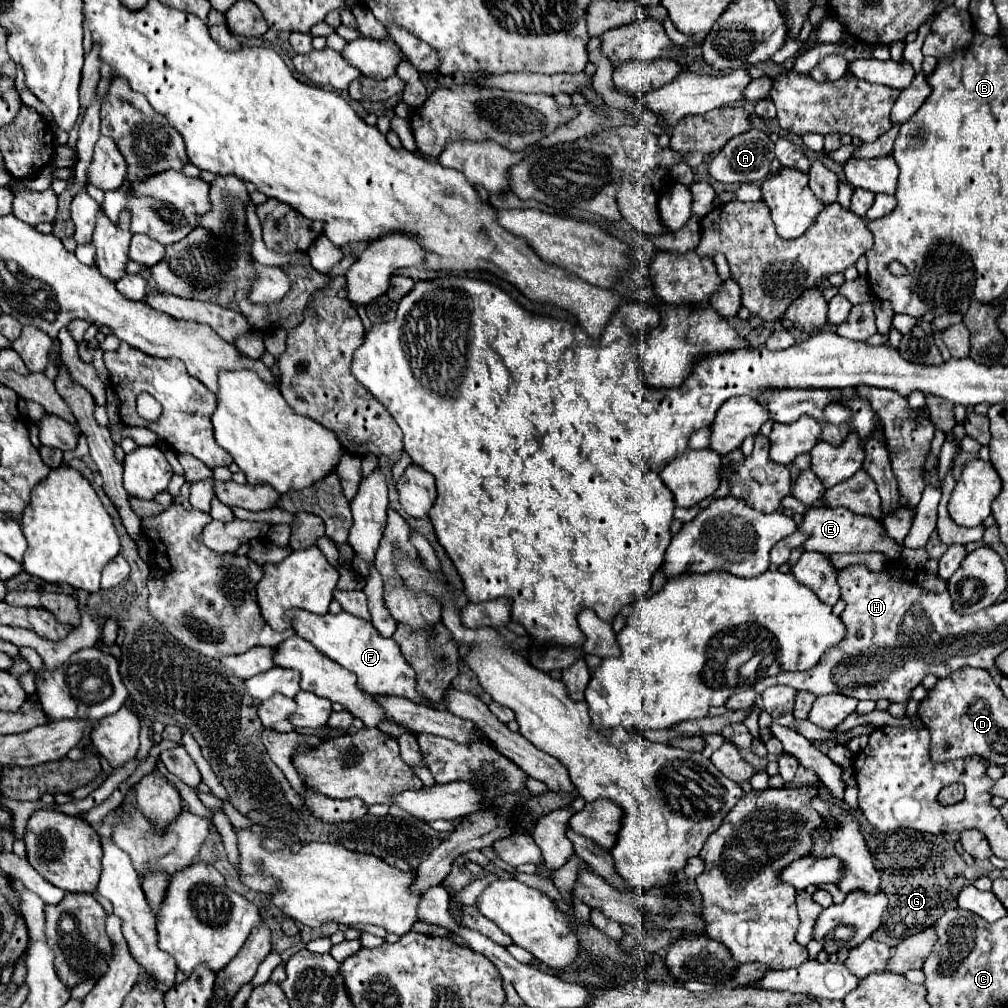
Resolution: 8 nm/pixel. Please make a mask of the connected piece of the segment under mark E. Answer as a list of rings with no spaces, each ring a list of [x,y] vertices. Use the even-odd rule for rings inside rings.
[[[812,507],[806,511],[800,531],[808,535],[804,549],[818,551],[818,553],[884,553],[888,559],[898,559],[902,547],[898,547],[884,531],[882,521],[856,515],[844,507],[826,509],[826,507]]]

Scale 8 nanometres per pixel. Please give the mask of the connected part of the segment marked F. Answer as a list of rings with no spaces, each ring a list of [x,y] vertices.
[[[290,611],[292,625],[296,635],[310,641],[318,651],[322,651],[326,657],[336,661],[338,665],[346,667],[348,671],[356,673],[358,687],[372,695],[394,695],[394,697],[406,697],[416,703],[424,703],[432,707],[432,701],[424,695],[418,695],[416,691],[416,673],[406,663],[404,655],[400,653],[400,647],[394,639],[384,639],[370,621],[358,619],[350,613],[338,613],[338,615],[314,615],[308,611]]]

